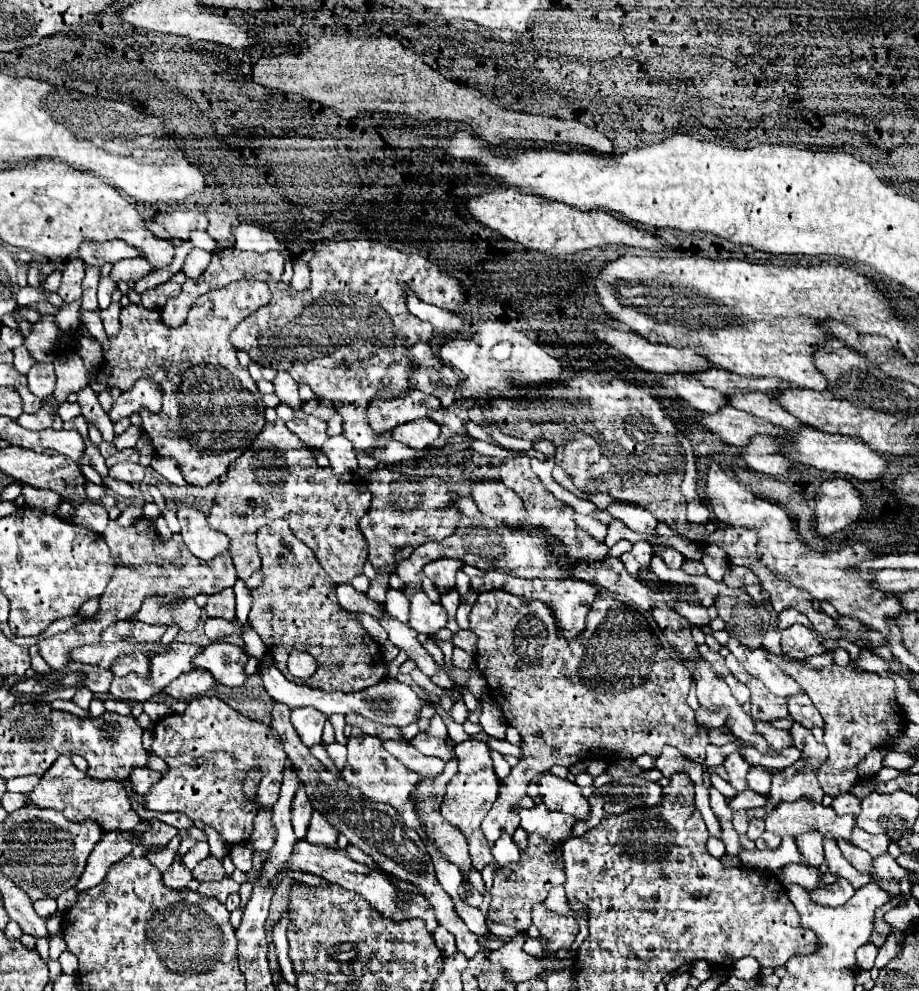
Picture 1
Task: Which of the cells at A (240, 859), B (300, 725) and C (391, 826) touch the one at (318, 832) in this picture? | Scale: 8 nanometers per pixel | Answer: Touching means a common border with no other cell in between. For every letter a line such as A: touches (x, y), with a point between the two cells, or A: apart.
A: apart
B: apart
C: touches (326, 820)

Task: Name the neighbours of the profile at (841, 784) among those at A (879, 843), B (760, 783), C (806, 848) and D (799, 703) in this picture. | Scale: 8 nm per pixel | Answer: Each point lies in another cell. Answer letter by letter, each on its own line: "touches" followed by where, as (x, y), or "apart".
A: apart
B: apart
C: apart
D: touches (815, 707)

